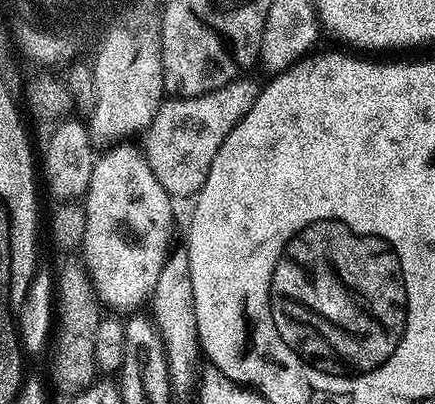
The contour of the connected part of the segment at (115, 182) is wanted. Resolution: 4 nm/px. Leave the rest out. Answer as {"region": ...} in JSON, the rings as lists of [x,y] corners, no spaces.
{"region":[[[121,143],[101,152],[93,164],[88,192],[82,201],[85,213],[85,235],[82,244],[84,258],[82,264],[88,270],[88,278],[101,306],[109,305],[123,315],[131,314],[140,304],[151,298],[158,283],[158,275],[170,252],[172,241],[172,205],[173,198],[154,179],[143,152],[132,143]]]}

